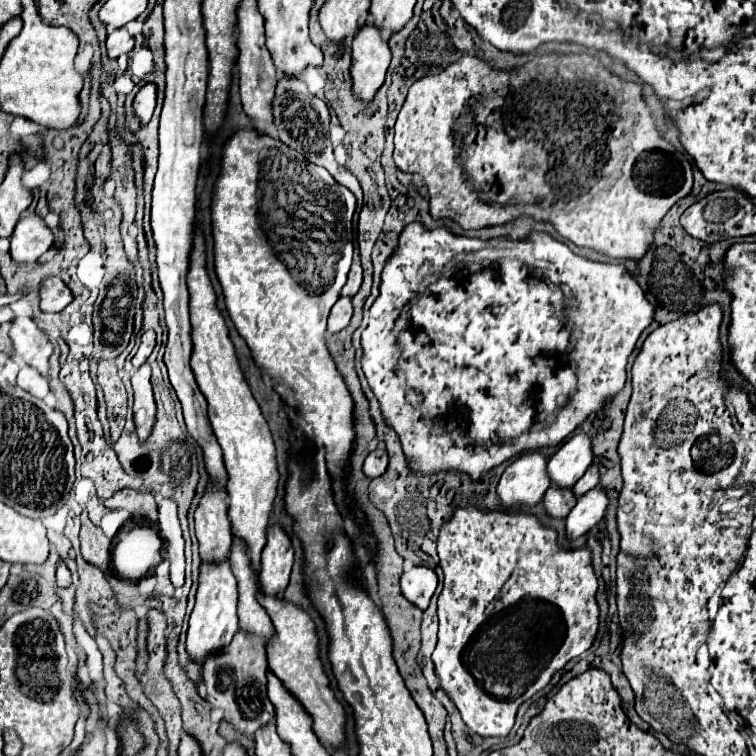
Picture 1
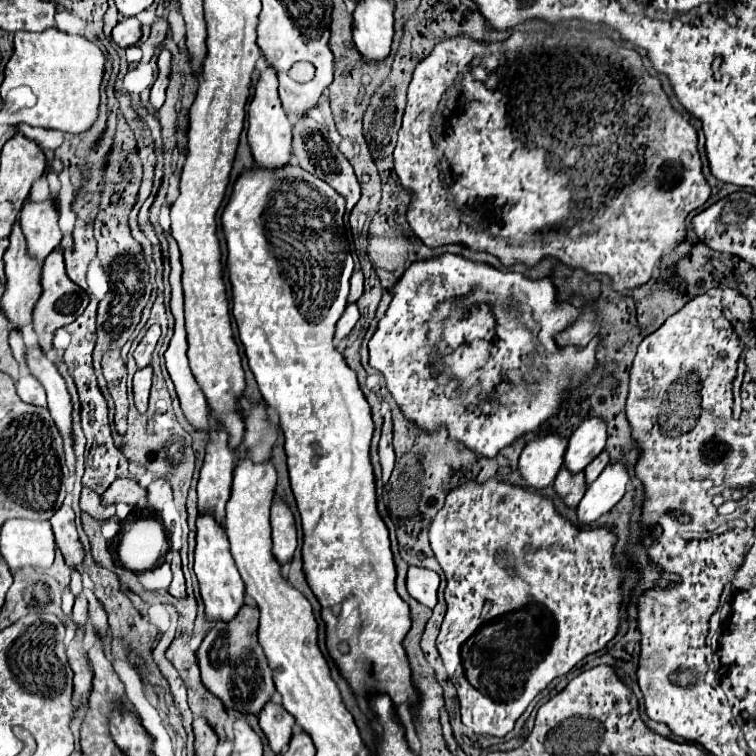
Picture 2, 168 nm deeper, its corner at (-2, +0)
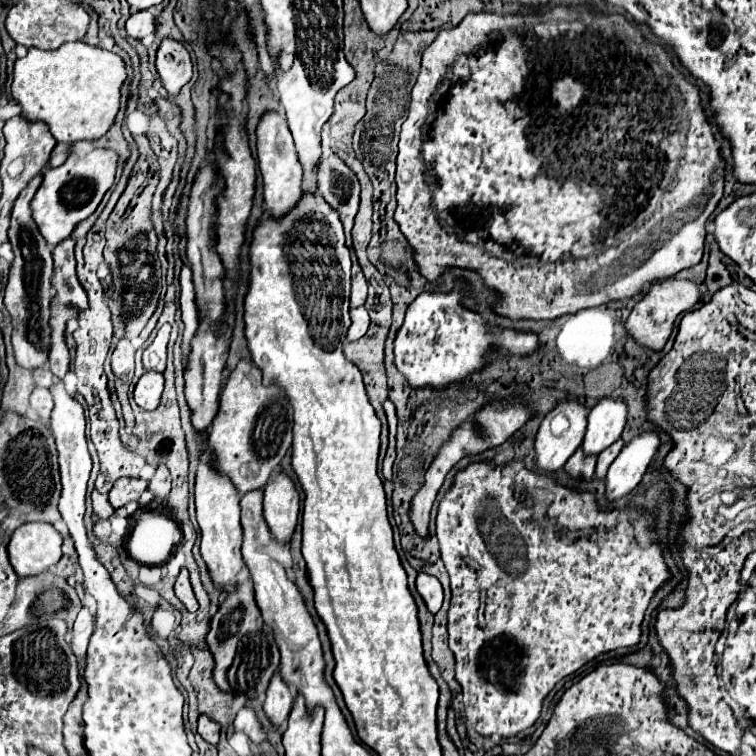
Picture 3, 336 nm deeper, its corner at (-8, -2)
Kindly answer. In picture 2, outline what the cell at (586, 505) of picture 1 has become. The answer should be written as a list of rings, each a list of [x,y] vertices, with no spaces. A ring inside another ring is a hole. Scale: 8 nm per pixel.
[[[609,463],[597,477],[597,481],[587,487],[587,493],[577,507],[579,521],[589,525],[603,513],[611,511],[625,495],[627,481],[629,481],[627,467],[623,463]]]

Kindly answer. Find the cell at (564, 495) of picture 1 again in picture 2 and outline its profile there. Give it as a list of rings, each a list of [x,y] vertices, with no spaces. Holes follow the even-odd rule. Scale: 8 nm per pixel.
[[[565,467],[555,477],[555,491],[561,495],[567,507],[577,507],[585,495],[585,473],[569,473]]]

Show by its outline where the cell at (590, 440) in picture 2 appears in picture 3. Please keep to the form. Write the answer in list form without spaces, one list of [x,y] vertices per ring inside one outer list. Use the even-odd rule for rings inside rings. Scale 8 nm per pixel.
[[[601,399],[587,417],[587,433],[583,439],[583,453],[599,455],[603,449],[607,449],[611,443],[615,443],[625,427],[627,419],[627,405],[623,401],[615,399]]]

